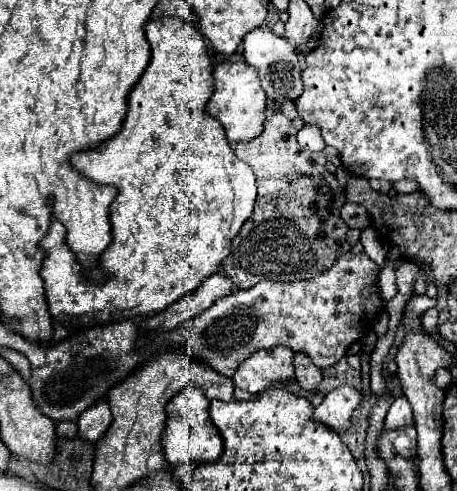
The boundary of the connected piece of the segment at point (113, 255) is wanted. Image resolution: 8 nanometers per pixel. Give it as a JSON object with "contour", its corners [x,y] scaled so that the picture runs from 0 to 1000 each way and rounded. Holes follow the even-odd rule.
{"contour":[[[350,37],[319,49],[319,77],[328,90],[328,126],[276,200],[276,240],[263,265],[206,305],[188,301],[153,322],[175,358],[258,387],[241,415],[245,493],[219,517],[210,538],[236,558],[232,574],[206,578],[193,570],[184,558],[188,546],[179,546],[179,534],[144,497],[140,460],[123,444],[88,489],[88,505],[96,509],[88,562],[96,570],[105,635],[118,652],[140,662],[151,658],[173,672],[302,644],[333,644],[420,599],[503,517],[508,489],[547,444],[560,411],[556,350],[543,334],[516,322],[512,305],[499,297],[486,253],[460,240],[446,220],[468,187],[468,163],[464,126],[438,65],[394,37]],[[173,646],[190,650],[195,662],[164,662]]]}

